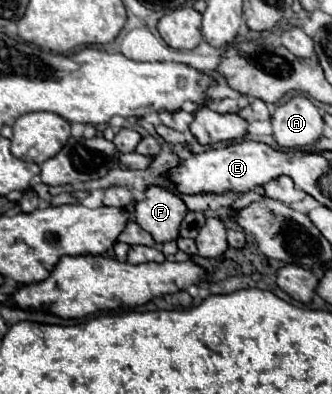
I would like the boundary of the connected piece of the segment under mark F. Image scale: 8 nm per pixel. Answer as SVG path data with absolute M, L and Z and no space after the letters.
M148 185L144 193L146 197L142 201L136 201L136 223L144 231L148 231L158 243L176 239L178 227L188 213L182 197L162 185Z

